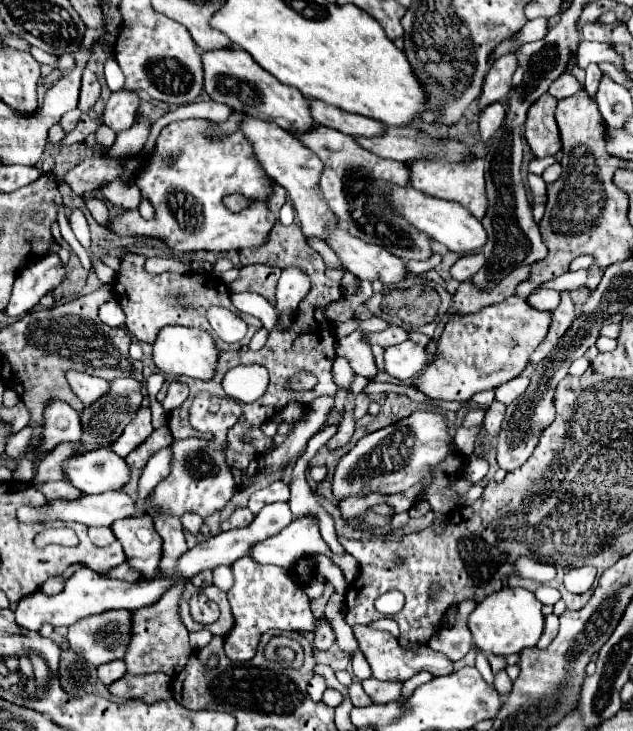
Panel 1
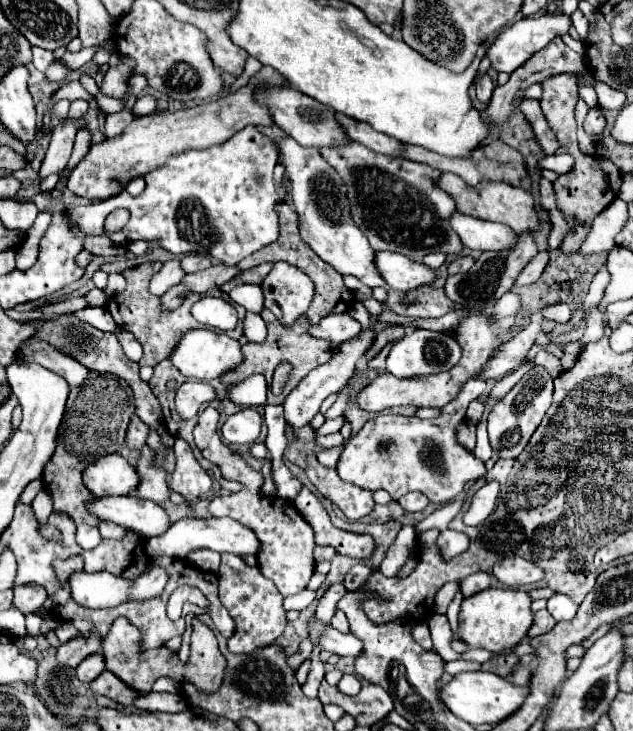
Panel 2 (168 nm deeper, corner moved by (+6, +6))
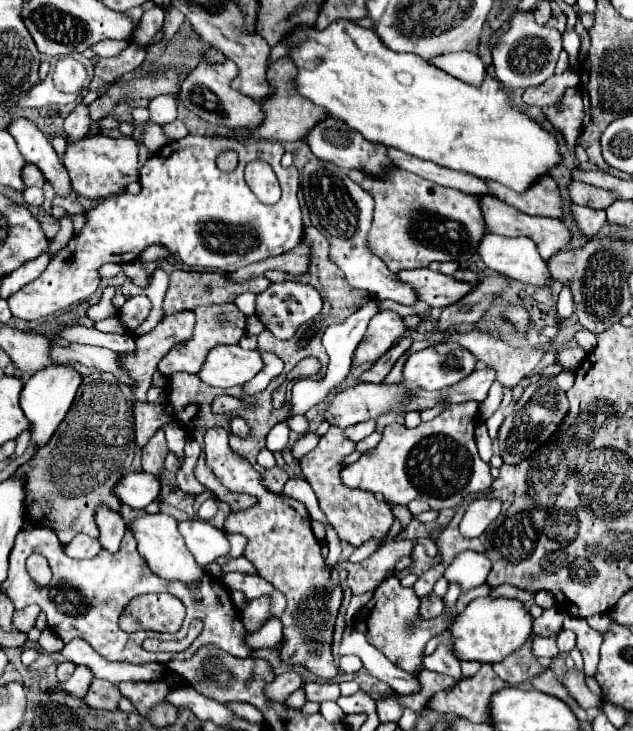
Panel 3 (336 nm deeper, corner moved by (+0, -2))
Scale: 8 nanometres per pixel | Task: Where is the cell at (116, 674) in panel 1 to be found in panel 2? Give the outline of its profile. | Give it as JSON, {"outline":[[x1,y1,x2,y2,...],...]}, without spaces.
{"outline":[[101,653,89,655,79,667,77,667,77,675,83,683,91,683,93,679,97,679,101,673,105,671,105,659]]}

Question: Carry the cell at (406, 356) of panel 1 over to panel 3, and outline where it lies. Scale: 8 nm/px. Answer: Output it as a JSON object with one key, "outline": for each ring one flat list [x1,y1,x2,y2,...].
{"outline":[[439,343,411,353,403,375,405,383,427,391,437,391,459,383,475,371,475,357,459,343]]}

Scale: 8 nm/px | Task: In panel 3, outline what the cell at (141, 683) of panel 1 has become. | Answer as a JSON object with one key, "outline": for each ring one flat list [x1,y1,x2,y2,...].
{"outline":[[93,679,93,683,91,683,87,695,83,697,83,703,85,703,89,709,115,711,119,699,121,699,121,693,119,693,117,685,113,685,111,681]]}

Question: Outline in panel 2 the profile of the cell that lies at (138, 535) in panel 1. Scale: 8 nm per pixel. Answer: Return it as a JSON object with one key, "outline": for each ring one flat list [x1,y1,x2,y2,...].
{"outline":[[103,521,103,523,99,523,99,531,101,531,101,535,103,535,105,539,117,539,117,541,125,539,125,535,129,533,127,527,117,525,117,523,111,523,111,521]]}

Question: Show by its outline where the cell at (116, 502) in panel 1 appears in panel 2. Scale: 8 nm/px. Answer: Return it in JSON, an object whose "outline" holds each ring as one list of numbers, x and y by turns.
{"outline":[[109,495,109,497,91,497,87,501,87,511,99,521,113,521,125,525,141,537,163,535,169,527,167,513,161,505,139,499,135,495]]}

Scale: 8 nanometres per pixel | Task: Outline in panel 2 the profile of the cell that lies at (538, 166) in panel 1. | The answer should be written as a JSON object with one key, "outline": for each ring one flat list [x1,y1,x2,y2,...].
{"outline":[[555,153,551,157,539,159,537,167,541,167,541,169,553,169,553,171,557,171,561,175,561,173,567,173,573,167,573,159,567,153,563,153,563,155]]}

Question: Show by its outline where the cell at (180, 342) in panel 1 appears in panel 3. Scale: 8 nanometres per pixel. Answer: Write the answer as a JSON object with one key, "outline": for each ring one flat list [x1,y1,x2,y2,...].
{"outline":[[221,345,209,351,205,367,197,373,213,387,239,387,263,369,259,351,245,351,239,345]]}

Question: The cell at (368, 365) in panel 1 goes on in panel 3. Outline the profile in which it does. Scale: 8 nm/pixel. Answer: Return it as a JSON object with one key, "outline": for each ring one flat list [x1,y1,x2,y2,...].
{"outline":[[329,427,329,431,319,439,319,445,307,453,299,463,303,477,309,481,313,487,319,507,325,513,327,523,337,531,339,539,353,545,361,547,369,539,383,539,387,531,393,525,393,513,389,511,385,501,377,501,373,493,361,491,361,489,351,489,341,483,339,471,343,469,343,459,355,451,355,443,345,437,343,429,339,427]]}

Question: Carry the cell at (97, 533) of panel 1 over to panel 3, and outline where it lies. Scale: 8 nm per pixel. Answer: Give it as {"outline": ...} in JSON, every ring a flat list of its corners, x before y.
{"outline":[[79,533,63,549,65,549,65,555,69,555,73,559,93,559,101,551,101,543,89,535,85,535,85,533]]}

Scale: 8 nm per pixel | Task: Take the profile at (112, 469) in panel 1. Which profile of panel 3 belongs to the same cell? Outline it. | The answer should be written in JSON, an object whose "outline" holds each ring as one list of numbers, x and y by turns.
{"outline":[[129,473,117,483,117,497,133,509,145,509,161,493,161,479,149,473]]}

